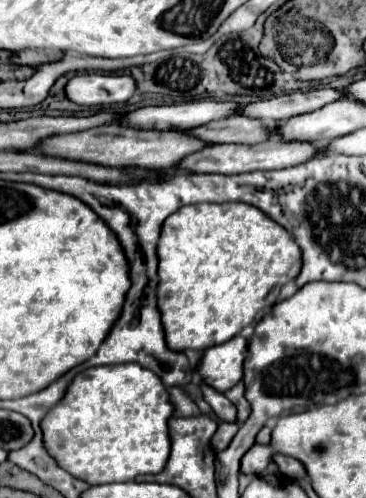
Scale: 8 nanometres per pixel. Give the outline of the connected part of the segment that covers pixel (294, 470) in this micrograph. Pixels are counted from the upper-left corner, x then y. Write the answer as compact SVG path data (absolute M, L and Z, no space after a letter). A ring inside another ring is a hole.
M272 455L272 461L278 465L280 473L286 475L286 477L302 477L306 471L304 471L304 465L300 461L296 461L294 457L288 457L288 455Z

